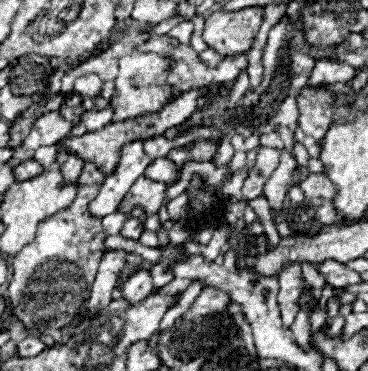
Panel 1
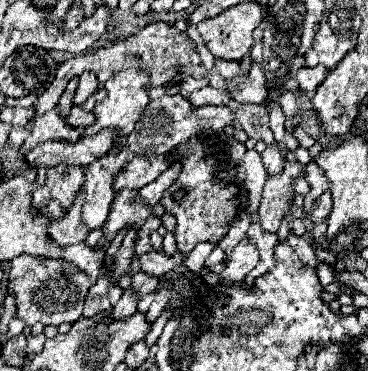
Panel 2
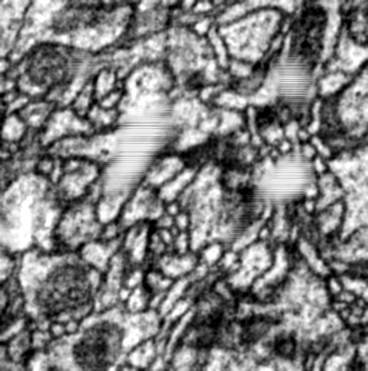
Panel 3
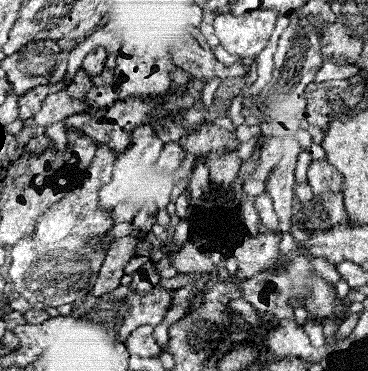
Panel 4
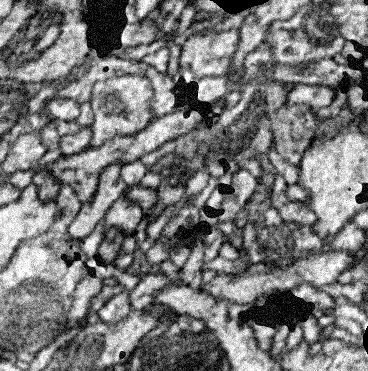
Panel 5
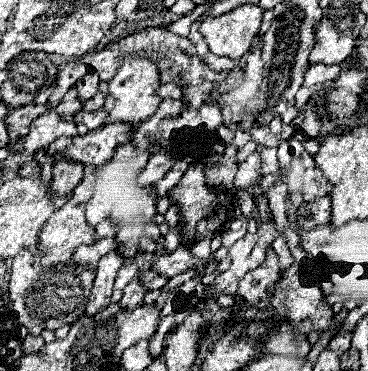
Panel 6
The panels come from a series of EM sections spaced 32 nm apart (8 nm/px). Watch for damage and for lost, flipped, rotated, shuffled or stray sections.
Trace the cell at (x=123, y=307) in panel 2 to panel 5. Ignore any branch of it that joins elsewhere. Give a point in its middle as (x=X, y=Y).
(x=117, y=309)

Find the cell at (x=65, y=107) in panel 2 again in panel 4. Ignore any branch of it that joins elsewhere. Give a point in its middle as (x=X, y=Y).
(x=82, y=83)

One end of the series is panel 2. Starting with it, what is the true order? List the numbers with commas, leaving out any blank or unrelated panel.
2, 3, 6, 4, 1, 5

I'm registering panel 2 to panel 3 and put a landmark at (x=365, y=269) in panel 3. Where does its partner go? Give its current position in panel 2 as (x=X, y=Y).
(x=355, y=260)

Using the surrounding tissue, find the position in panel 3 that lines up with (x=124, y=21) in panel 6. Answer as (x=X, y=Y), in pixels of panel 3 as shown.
(x=144, y=20)

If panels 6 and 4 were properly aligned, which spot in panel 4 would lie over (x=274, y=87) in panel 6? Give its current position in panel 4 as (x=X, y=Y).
(x=282, y=84)

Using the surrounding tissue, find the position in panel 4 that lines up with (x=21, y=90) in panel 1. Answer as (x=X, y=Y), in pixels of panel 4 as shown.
(x=30, y=73)

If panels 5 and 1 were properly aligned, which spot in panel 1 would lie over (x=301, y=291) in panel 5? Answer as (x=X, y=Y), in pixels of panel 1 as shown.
(x=326, y=267)

